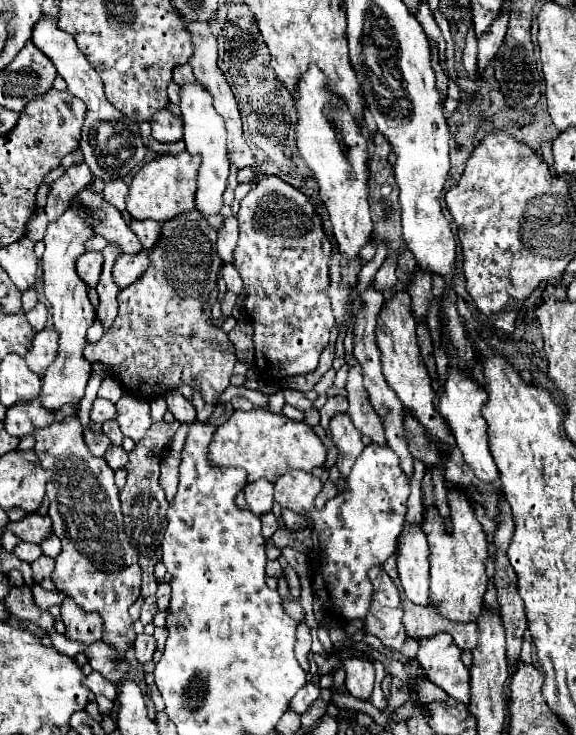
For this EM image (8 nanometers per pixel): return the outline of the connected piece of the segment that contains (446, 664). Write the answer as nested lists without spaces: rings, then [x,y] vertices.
[[[439,633],[439,635],[433,635],[433,637],[421,639],[415,659],[425,669],[425,675],[431,683],[439,685],[453,699],[469,703],[469,668],[463,665],[461,649],[453,643],[453,639],[447,633]]]

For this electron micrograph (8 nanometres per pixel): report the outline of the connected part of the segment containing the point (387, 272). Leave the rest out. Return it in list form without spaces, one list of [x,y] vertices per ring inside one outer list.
[[[391,255],[391,257],[385,259],[385,263],[381,265],[381,269],[377,271],[375,281],[373,281],[373,287],[375,287],[379,293],[383,293],[385,289],[393,289],[393,287],[395,287],[395,283],[397,283],[397,277],[395,277],[395,265],[397,265],[395,255]]]

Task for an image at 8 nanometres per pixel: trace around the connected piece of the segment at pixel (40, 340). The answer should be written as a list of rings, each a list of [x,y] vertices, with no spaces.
[[[47,327],[33,337],[25,361],[29,369],[37,373],[37,377],[43,377],[55,359],[57,359],[57,331],[53,327]]]

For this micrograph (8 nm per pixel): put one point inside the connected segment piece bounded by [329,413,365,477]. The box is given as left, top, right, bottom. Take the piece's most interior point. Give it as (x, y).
(348, 440)

